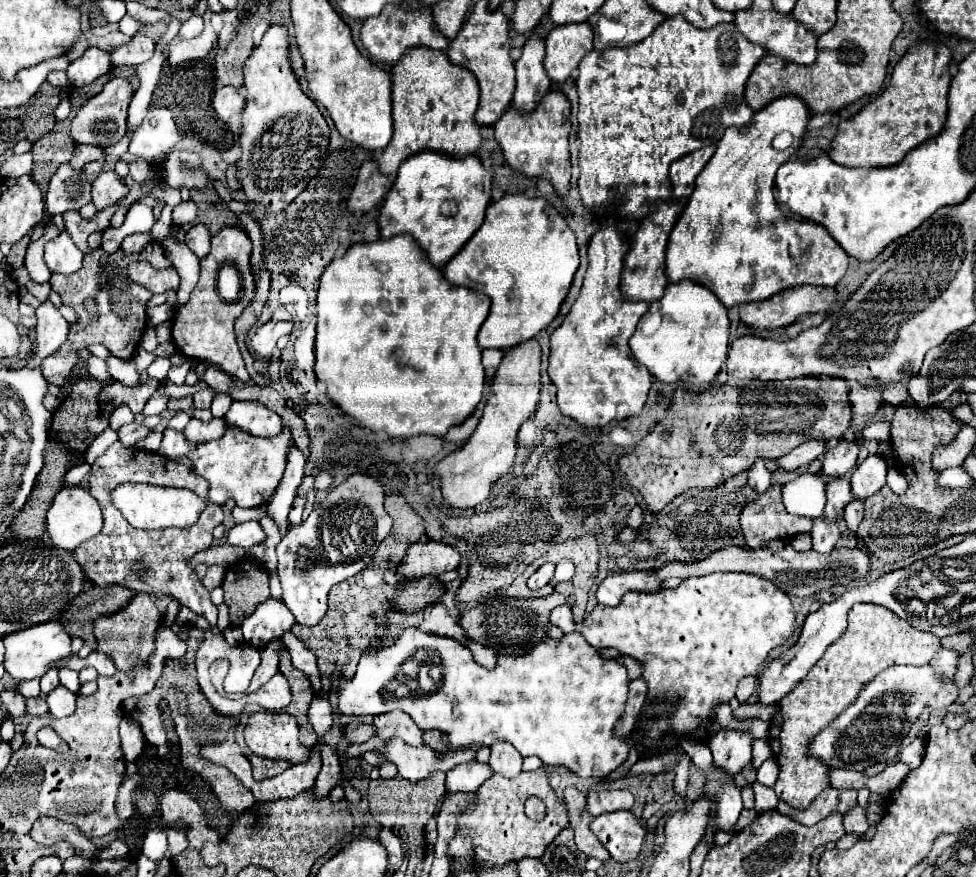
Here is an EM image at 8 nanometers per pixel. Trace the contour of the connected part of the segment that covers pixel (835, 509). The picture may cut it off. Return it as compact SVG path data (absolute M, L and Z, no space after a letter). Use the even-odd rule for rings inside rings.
M849 477L833 479L827 481L827 505L825 505L825 521L835 523L843 519L843 509L845 505L853 499L851 487L849 487Z

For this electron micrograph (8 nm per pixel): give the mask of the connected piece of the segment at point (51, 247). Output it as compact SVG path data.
M59 233L59 237L45 245L45 263L53 273L71 275L81 269L83 253L67 233Z

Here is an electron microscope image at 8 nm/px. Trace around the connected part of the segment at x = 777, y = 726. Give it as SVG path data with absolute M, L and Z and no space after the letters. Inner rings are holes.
M855 605L849 615L847 631L823 653L809 675L779 701L777 715L771 721L769 745L779 763L779 779L775 793L779 801L793 805L793 809L807 809L813 799L829 787L829 771L821 759L811 757L809 745L829 721L837 719L861 693L877 673L891 665L925 665L931 661L941 643L935 635L917 631L907 621L881 605Z

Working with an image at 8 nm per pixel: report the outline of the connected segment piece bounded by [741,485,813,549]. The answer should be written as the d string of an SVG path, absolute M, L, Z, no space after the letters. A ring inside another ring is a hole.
M773 485L743 509L741 529L747 545L757 549L775 539L791 539L801 533L811 533L813 521L789 515L781 501L781 485Z

